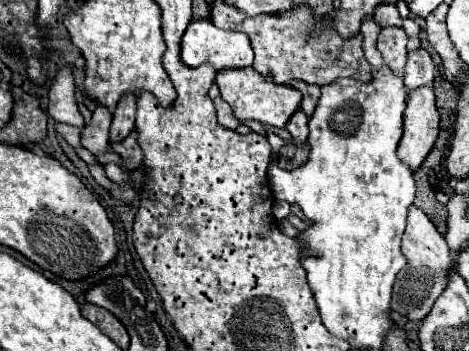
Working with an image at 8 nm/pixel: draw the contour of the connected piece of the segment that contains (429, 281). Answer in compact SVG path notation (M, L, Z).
M414 204L408 208L408 226L402 236L402 254L408 258L408 266L400 272L390 306L400 316L406 316L408 320L418 322L430 312L432 304L446 288L446 270L450 268L452 260L450 260L448 244L444 236L436 230L436 226L430 222L426 212L416 208Z

